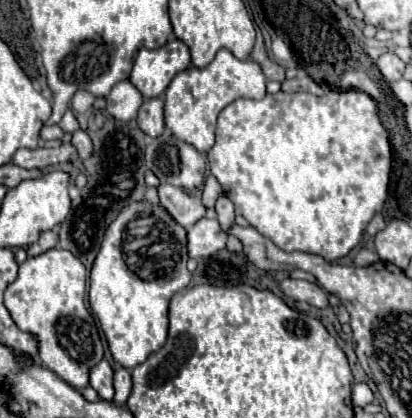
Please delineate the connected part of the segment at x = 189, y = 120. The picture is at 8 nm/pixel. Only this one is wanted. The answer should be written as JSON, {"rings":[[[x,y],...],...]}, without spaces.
{"rings":[[[220,50],[206,68],[188,68],[174,76],[164,94],[166,128],[200,152],[214,146],[214,128],[218,112],[238,98],[260,100],[266,96],[266,78],[254,60],[238,60],[228,50]]]}

